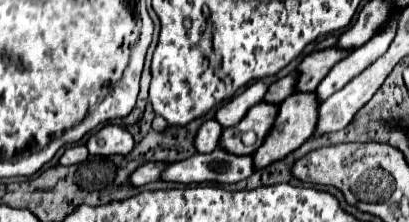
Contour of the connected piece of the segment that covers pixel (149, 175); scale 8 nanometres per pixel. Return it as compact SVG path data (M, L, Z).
M147 162L147 164L139 166L139 168L131 174L129 180L131 180L133 186L145 186L145 184L149 184L149 182L159 180L161 174L163 174L163 170L165 170L165 166L167 166L167 162Z

